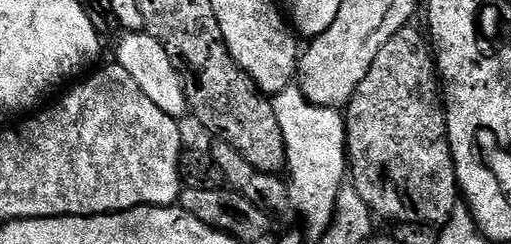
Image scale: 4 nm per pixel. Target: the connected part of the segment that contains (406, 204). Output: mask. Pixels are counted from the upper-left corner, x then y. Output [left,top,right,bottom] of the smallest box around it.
[345,25,461,227]

